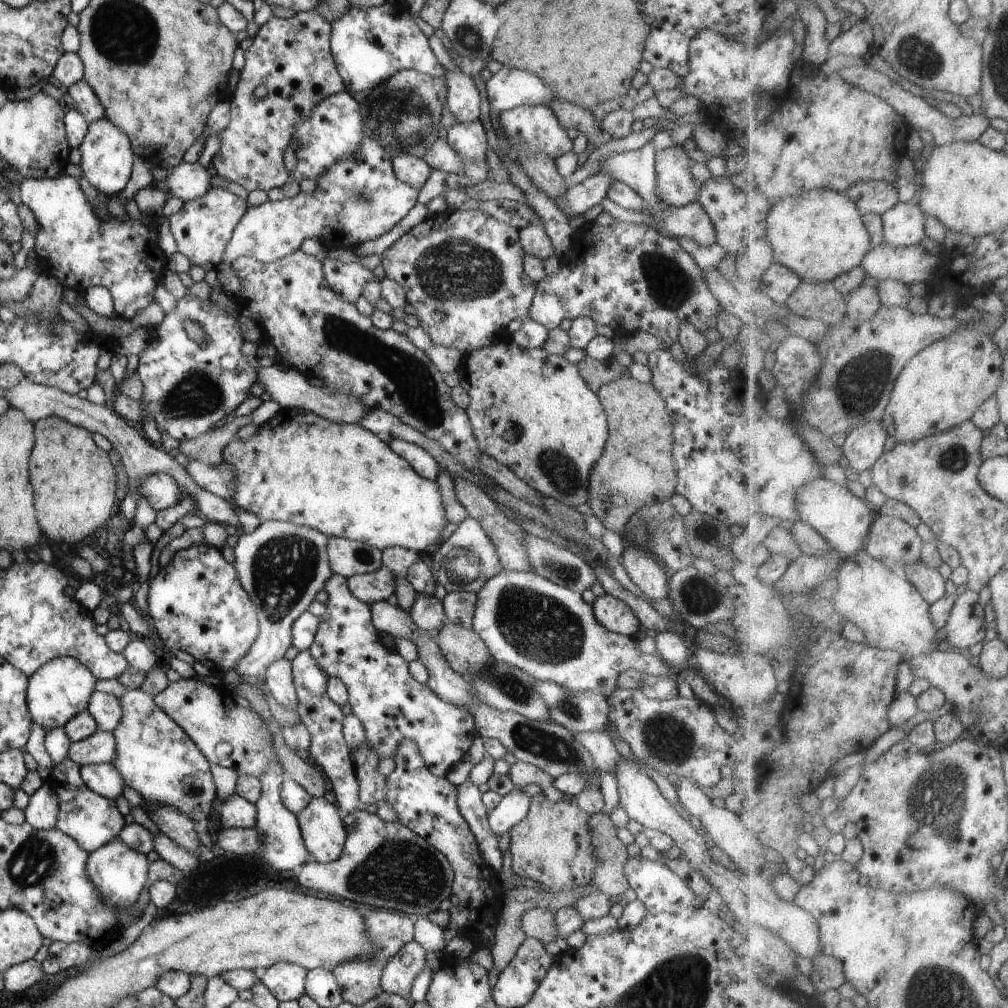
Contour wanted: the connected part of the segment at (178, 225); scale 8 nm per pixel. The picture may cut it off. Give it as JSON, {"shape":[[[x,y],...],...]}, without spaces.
{"shape":[[[212,187],[204,196],[184,202],[182,208],[168,218],[177,251],[184,254],[192,265],[201,266],[205,272],[217,270],[234,227],[248,207],[246,200],[228,189],[216,187]]]}

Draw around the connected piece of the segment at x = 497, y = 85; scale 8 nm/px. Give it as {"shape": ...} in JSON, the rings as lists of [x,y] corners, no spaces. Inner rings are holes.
{"shape":[[[502,68],[486,81],[486,98],[497,113],[520,105],[547,105],[554,92],[528,72]]]}

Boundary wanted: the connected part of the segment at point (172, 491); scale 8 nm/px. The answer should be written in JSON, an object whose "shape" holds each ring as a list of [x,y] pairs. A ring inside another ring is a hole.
{"shape":[[[166,473],[153,474],[145,478],[139,489],[140,493],[146,497],[148,504],[157,512],[172,506],[184,495],[175,478]]]}

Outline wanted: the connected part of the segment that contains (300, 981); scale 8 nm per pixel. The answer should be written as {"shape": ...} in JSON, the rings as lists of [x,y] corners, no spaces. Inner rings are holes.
{"shape":[[[277,962],[261,972],[260,980],[279,1000],[298,1000],[305,994],[307,970],[294,963]]]}

